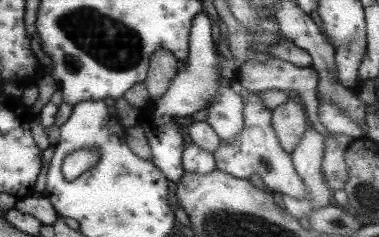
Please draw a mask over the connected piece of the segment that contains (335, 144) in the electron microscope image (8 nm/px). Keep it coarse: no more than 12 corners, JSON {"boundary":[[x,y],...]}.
{"boundary":[[324,133],[323,175],[333,192],[348,181],[346,155],[355,140]]}

